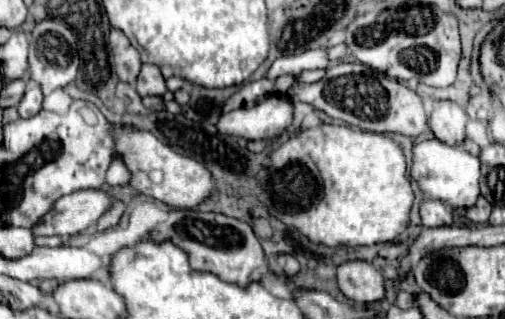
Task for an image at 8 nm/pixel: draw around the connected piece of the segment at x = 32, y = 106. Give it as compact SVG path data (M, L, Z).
M34 81L26 83L26 93L18 105L18 115L20 117L32 117L42 109L42 91L40 85L36 85Z

